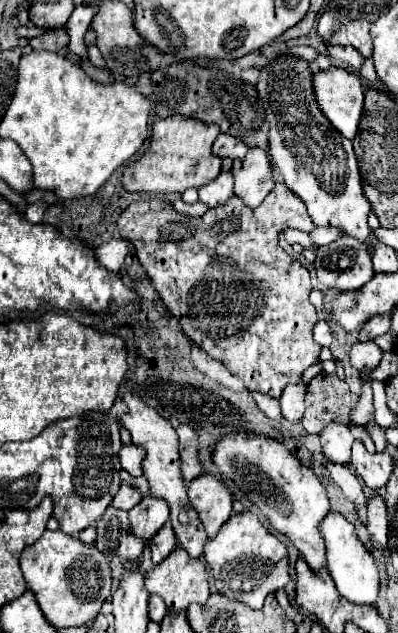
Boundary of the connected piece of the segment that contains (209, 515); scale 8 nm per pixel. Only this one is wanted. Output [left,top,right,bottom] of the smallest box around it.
[188,475,232,539]

